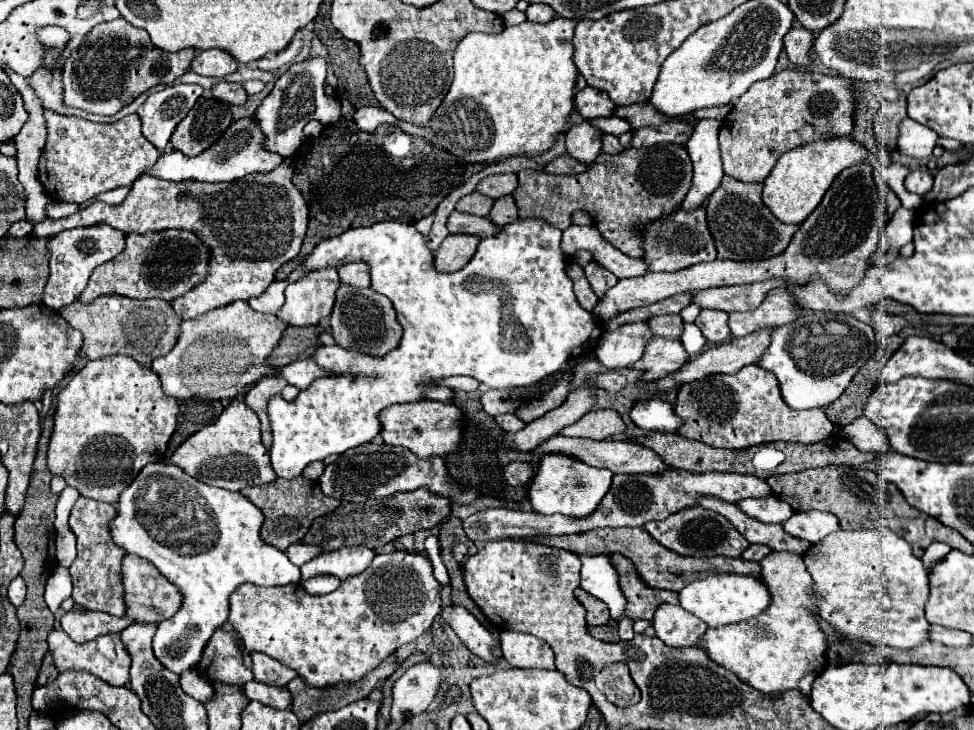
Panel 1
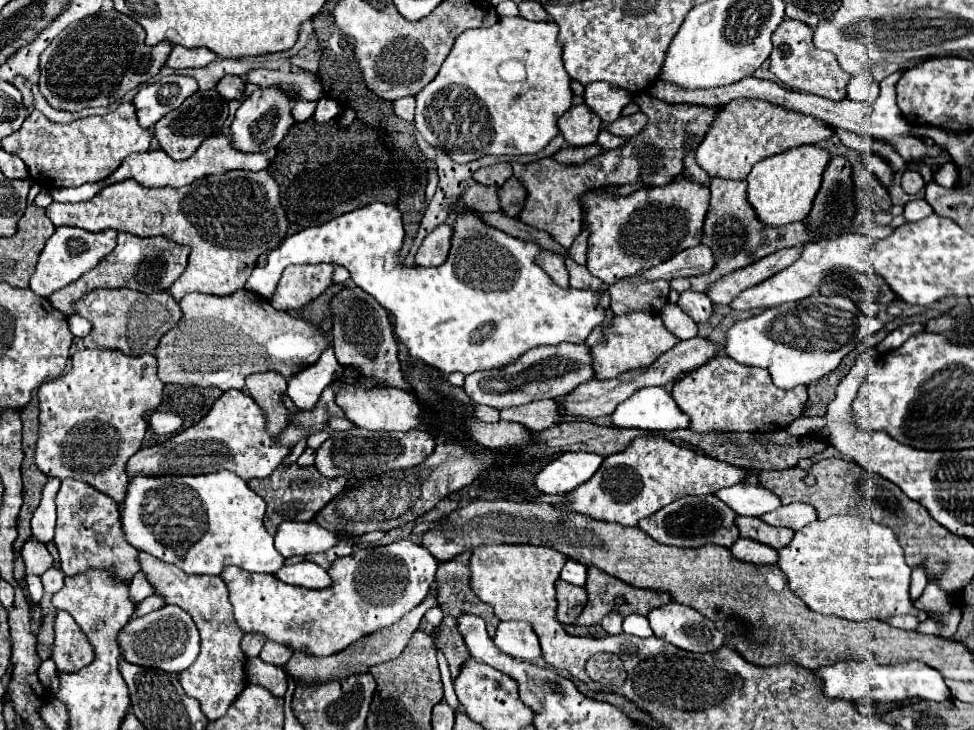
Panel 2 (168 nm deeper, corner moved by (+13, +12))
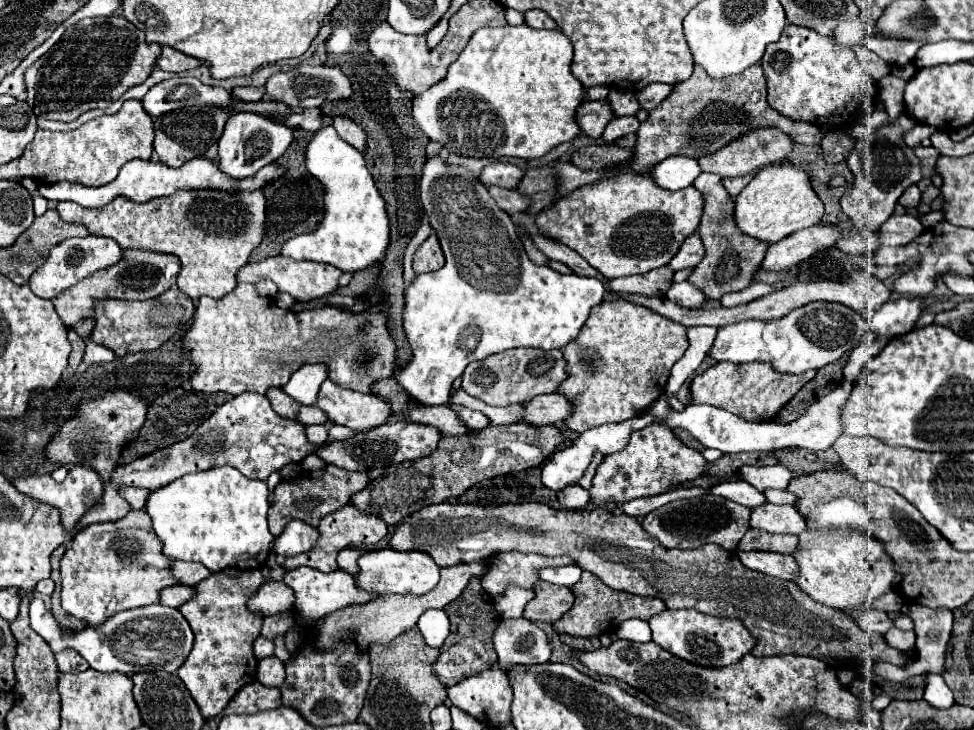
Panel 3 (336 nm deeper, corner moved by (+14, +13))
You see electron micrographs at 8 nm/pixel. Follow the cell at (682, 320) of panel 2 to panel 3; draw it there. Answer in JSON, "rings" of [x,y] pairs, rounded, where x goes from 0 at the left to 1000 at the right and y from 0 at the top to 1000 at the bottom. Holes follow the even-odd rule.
{"rings":[[[708,448],[706,451],[708,475],[704,478],[702,489],[690,503],[684,538],[694,538],[702,527],[702,522],[717,505],[717,500],[723,495],[723,489],[727,486],[733,470],[733,459],[735,459],[735,448]]]}

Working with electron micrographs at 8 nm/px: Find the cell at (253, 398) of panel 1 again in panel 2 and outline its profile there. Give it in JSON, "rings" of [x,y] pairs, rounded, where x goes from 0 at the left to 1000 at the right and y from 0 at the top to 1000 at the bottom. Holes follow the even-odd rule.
{"rings":[[[280,507],[258,512],[252,521],[252,537],[268,556],[272,575],[274,575],[274,595],[280,597],[289,584],[293,584],[293,573],[297,570],[297,562],[289,551],[289,540],[293,537],[295,523],[289,512],[282,512]]]}

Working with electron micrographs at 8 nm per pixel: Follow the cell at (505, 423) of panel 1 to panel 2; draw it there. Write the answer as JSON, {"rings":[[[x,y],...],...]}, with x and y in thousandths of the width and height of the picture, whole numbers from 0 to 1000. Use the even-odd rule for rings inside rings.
{"rings":[[[490,556],[488,559],[488,570],[492,575],[498,575],[498,578],[510,578],[510,575],[514,575],[512,562],[506,559],[506,556]]]}

